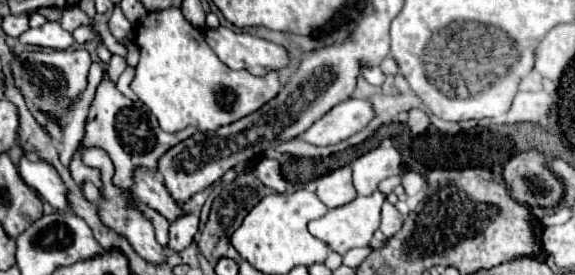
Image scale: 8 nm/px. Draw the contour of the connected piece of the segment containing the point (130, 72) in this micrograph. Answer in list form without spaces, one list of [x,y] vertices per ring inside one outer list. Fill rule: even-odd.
[[[127,66],[124,73],[122,73],[117,82],[117,88],[121,91],[124,95],[130,98],[132,101],[137,101],[138,97],[130,88],[131,81],[134,77],[134,68],[131,66]]]

